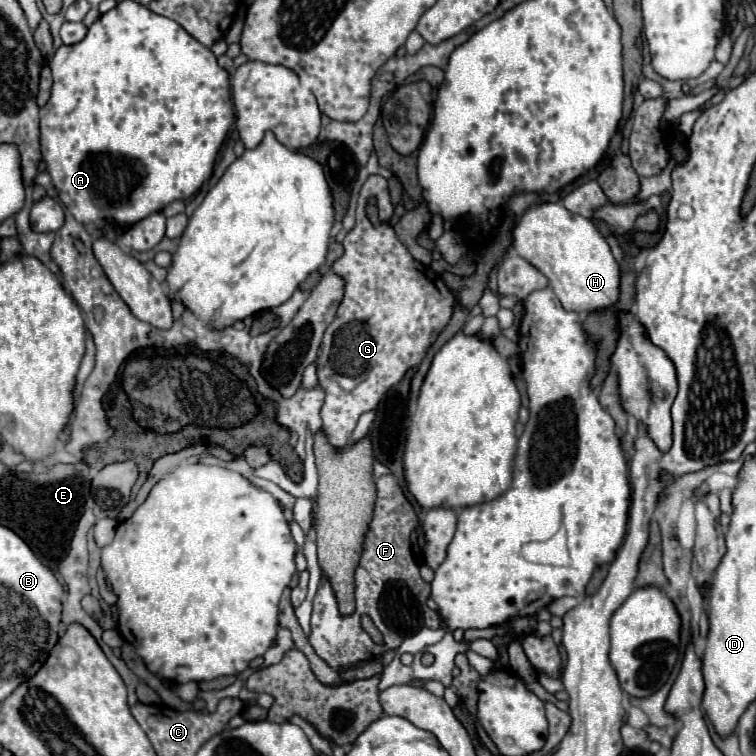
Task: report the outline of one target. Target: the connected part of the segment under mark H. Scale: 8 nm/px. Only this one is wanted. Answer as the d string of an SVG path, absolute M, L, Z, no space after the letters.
M559 202L531 204L511 228L511 250L541 270L563 308L575 312L603 310L619 298L619 264L609 244L589 218L569 212Z

